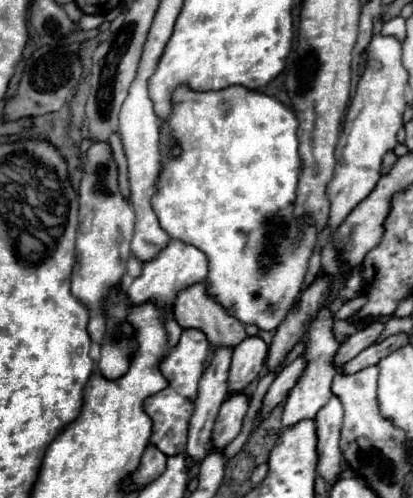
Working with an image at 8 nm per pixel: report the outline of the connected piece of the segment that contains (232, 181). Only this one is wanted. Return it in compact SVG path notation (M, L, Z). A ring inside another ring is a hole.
M179 85L173 91L173 95L171 95L171 103L173 103L173 111L171 111L169 119L163 121L163 125L161 125L163 167L161 167L159 181L157 181L157 193L151 199L151 205L155 209L155 213L157 213L157 217L159 217L159 223L169 233L171 239L181 239L185 243L191 243L191 245L199 247L207 255L207 259L209 259L209 275L207 275L209 293L233 317L237 317L241 323L253 323L259 329L267 329L267 331L277 329L283 323L289 307L293 305L295 297L301 291L301 283L303 283L303 277L305 277L305 271L307 271L307 261L309 261L309 257L313 253L313 247L315 247L315 241L317 241L317 231L313 227L305 225L303 231L299 231L297 229L297 221L293 221L293 217L291 217L291 205L293 205L293 199L295 199L297 179L299 179L299 171L301 171L301 161L299 161L299 153L297 153L297 147L299 147L299 139L297 139L299 123L297 123L297 117L281 101L277 101L277 99L273 99L273 97L269 97L265 93L245 89L241 85L233 85L233 87L221 89L221 91L193 91L187 85ZM173 145L181 147L179 157L171 157L171 147ZM297 237L301 237L301 241L295 247L295 239Z

